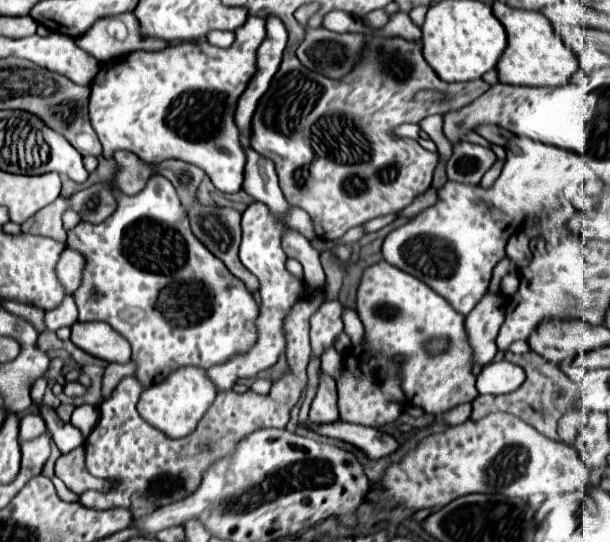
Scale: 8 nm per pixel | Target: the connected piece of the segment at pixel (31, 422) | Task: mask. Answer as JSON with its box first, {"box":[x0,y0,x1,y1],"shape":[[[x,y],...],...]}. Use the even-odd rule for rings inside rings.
{"box":[19,413,47,441],"shape":[[[29,413],[21,419],[19,424],[19,441],[32,440],[47,432],[46,424],[40,414]]]}

